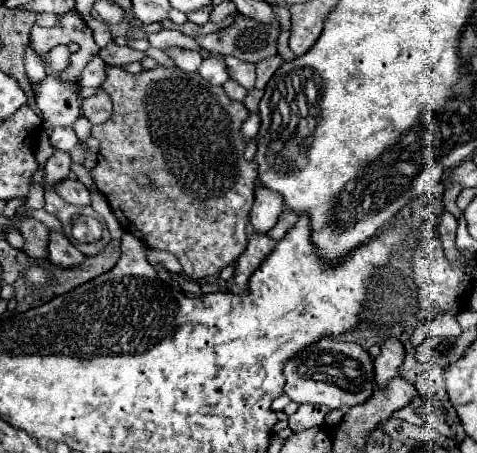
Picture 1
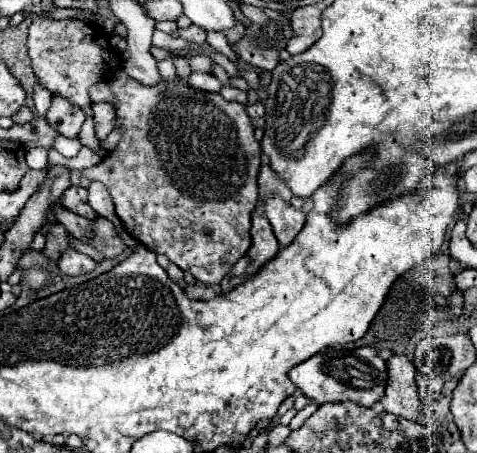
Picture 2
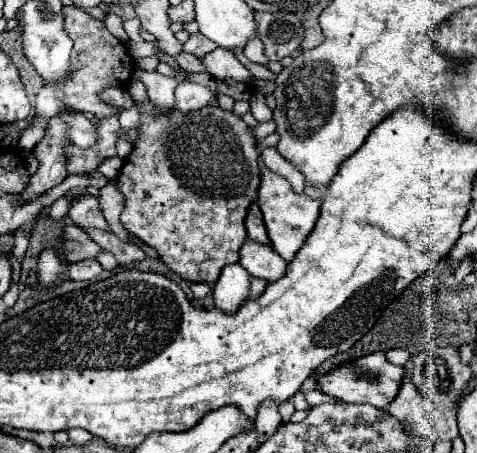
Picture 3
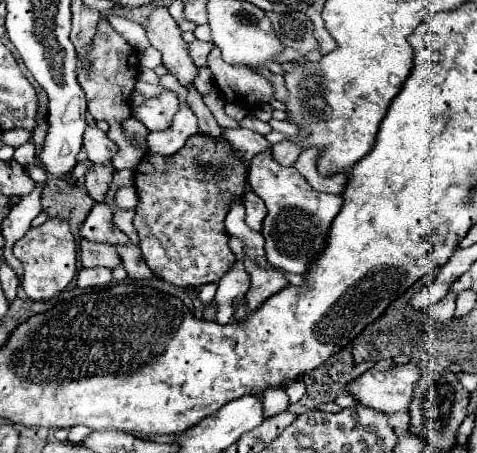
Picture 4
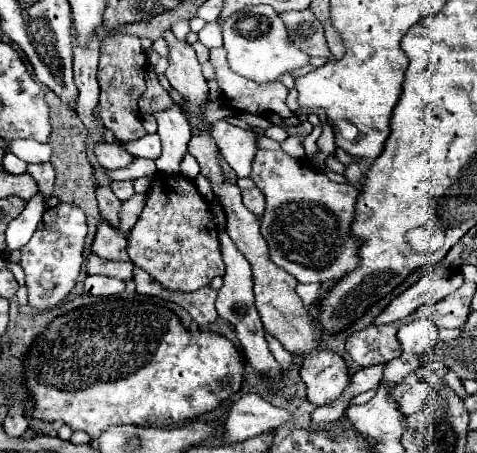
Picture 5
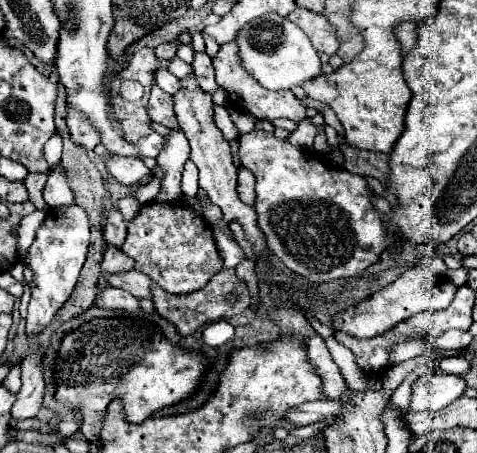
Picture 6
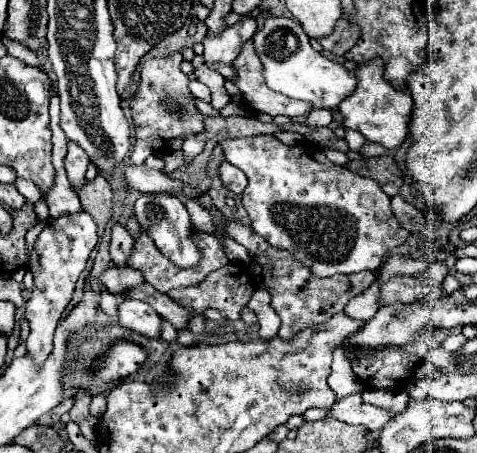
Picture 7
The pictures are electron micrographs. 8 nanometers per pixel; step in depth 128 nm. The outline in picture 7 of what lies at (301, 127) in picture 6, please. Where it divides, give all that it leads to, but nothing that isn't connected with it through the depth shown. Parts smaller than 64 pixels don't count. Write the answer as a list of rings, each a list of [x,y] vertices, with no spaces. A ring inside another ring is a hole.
[[[314,108],[308,116],[306,116],[306,126],[308,128],[322,128],[322,126],[328,126],[332,122],[332,112],[330,110],[318,110],[318,108]]]

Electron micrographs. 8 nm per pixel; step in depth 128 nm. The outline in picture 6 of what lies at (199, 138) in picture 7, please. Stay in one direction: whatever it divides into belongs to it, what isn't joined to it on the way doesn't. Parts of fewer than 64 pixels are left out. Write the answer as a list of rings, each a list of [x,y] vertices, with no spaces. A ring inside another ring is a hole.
[[[188,160],[186,166],[184,166],[184,174],[182,174],[182,192],[186,196],[194,198],[198,194],[198,188],[200,188],[198,186],[198,172],[196,172],[192,160]]]

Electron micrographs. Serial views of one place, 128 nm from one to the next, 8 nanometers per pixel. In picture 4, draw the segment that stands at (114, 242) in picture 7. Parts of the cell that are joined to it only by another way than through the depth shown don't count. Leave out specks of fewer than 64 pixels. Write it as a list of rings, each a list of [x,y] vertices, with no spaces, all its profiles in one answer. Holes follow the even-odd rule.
[[[112,162],[106,164],[92,164],[86,174],[84,174],[84,182],[86,182],[86,190],[88,194],[96,200],[96,202],[104,202],[104,194],[110,188],[114,176],[114,168]]]

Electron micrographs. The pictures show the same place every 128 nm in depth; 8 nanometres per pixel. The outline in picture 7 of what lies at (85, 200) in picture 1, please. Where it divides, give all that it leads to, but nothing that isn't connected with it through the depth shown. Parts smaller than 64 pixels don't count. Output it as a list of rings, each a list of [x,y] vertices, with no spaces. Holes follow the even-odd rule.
[[[110,266],[106,268],[102,274],[100,274],[100,282],[112,292],[116,294],[118,298],[128,298],[124,294],[124,290],[128,288],[134,288],[138,284],[144,282],[144,276],[140,270],[132,268],[132,266],[124,266],[124,268],[118,268],[118,266]]]

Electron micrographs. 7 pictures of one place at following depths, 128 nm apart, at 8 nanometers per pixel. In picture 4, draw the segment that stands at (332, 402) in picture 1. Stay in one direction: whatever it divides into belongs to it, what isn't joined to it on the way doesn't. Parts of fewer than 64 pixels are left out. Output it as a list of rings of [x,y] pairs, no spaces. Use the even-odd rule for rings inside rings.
[[[382,360],[376,362],[370,370],[366,370],[362,376],[358,376],[356,380],[352,380],[346,386],[346,392],[350,392],[360,404],[374,408],[378,412],[384,414],[392,414],[392,412],[402,412],[408,410],[410,402],[412,402],[412,390],[416,386],[416,380],[420,380],[420,370],[414,364],[390,364],[388,368],[382,366]]]

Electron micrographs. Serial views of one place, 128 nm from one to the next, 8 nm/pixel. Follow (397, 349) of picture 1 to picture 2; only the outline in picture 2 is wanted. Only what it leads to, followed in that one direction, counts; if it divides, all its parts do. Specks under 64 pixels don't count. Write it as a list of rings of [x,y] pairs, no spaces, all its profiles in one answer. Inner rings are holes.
[[[392,354],[388,358],[388,384],[384,396],[380,398],[384,412],[410,418],[414,422],[420,420],[420,396],[414,382],[414,364],[404,354]]]

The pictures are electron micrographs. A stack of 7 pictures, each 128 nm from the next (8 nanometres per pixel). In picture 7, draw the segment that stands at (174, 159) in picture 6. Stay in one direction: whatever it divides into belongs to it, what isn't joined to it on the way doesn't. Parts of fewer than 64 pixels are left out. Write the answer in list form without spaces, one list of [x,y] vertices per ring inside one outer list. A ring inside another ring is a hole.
[[[142,194],[136,204],[136,218],[138,224],[152,236],[152,240],[156,242],[156,246],[160,248],[160,252],[164,252],[164,256],[168,256],[174,264],[182,266],[182,268],[190,268],[196,266],[200,260],[200,252],[196,248],[196,244],[192,244],[192,222],[190,222],[190,214],[186,210],[186,206],[182,204],[180,198],[176,198],[176,194]]]

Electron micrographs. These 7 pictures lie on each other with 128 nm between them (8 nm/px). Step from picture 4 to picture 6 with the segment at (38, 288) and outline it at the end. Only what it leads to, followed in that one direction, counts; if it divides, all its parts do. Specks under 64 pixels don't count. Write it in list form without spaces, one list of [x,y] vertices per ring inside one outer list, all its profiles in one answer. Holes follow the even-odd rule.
[[[70,204],[70,206],[50,208],[46,212],[42,226],[36,230],[34,244],[28,250],[28,268],[34,272],[30,280],[32,298],[30,298],[28,316],[26,316],[28,336],[42,332],[50,324],[54,314],[62,308],[62,304],[70,298],[78,282],[78,274],[84,266],[88,244],[90,244],[90,226],[80,206]]]

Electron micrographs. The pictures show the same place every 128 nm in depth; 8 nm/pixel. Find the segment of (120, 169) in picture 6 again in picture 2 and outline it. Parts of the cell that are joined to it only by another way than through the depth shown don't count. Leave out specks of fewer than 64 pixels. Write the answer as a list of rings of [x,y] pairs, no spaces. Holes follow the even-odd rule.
[[[54,94],[52,96],[52,104],[48,108],[48,124],[58,132],[64,134],[66,138],[78,138],[80,126],[86,120],[82,108],[78,108],[76,104],[64,100],[62,96]]]

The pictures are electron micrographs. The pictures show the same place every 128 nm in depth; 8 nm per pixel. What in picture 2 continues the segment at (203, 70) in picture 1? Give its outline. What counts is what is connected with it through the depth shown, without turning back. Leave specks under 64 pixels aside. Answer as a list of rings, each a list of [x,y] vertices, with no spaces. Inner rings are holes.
[[[192,72],[188,82],[194,88],[206,90],[206,92],[220,92],[220,88],[222,88],[222,82],[212,72]]]

